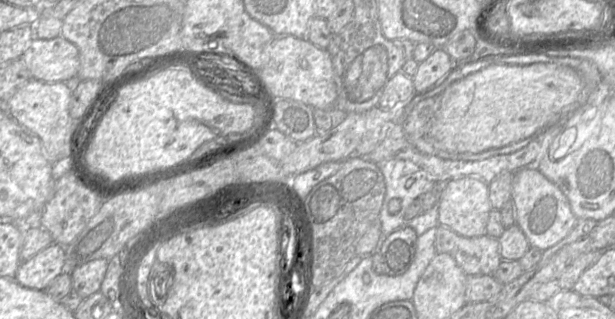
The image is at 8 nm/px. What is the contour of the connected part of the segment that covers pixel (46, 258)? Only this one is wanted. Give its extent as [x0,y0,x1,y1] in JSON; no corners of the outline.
[16,243,65,290]

